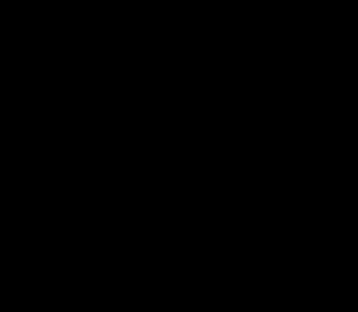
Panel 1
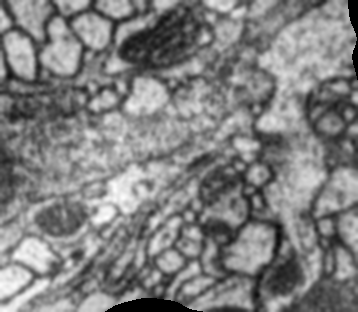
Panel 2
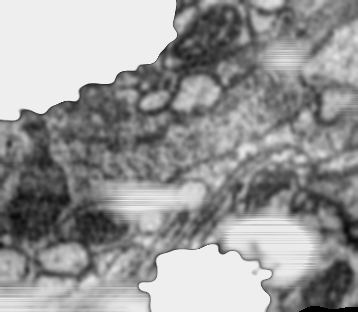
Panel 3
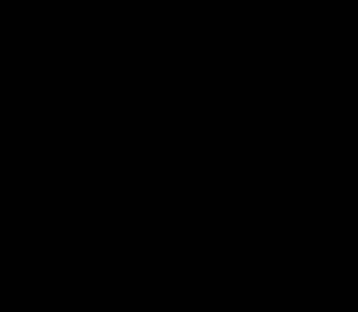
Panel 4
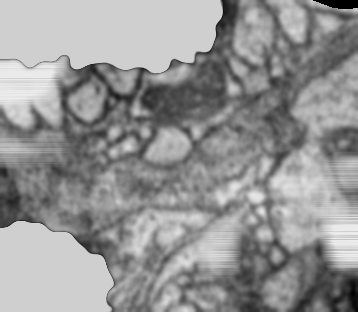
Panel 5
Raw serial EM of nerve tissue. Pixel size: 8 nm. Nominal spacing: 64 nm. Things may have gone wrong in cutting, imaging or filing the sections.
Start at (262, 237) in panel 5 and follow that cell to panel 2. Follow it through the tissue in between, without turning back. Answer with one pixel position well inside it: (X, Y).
(258, 173)

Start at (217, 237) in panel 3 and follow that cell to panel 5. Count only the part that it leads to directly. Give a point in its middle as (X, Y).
(173, 294)

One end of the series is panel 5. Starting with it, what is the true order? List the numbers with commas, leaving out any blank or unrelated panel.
5, 2, 3

